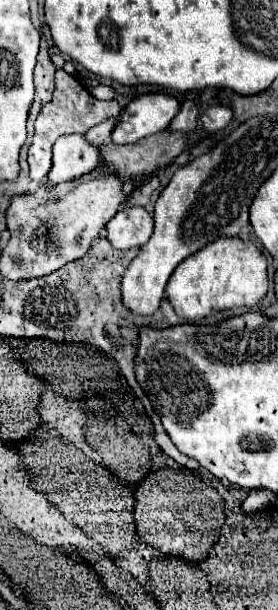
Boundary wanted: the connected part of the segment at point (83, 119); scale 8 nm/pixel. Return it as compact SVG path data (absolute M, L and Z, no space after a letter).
M64 69L56 71L56 89L52 95L52 101L48 101L36 121L36 133L32 139L32 145L28 149L28 163L30 163L30 179L36 183L42 183L50 171L52 165L52 145L60 135L70 135L70 133L86 133L90 127L106 121L106 119L114 119L120 115L120 105L116 99L112 101L100 101L96 99L90 91L86 91L72 75L68 75Z

